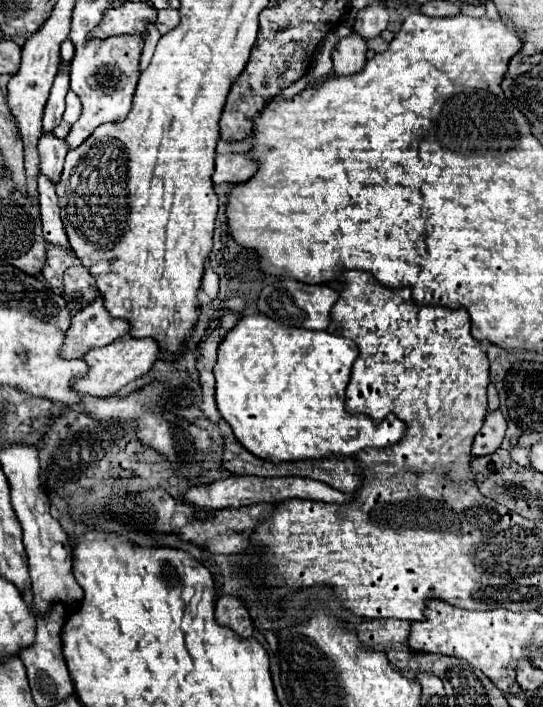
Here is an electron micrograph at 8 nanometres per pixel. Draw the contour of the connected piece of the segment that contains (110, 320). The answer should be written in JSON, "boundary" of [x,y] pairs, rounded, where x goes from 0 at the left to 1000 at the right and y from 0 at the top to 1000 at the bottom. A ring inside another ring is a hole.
{"boundary":[[[182,417],[168,431],[134,446],[131,463],[116,485],[116,505],[153,505],[171,491],[193,491],[238,471],[230,451],[212,451],[197,443],[190,420]]]}

